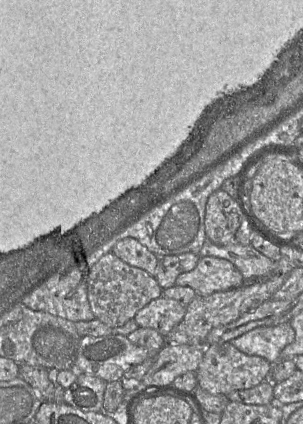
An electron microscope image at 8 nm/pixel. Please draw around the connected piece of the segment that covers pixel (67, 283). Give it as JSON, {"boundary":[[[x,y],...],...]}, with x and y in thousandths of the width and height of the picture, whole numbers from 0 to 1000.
{"boundary":[[[281,616],[231,644],[185,649],[86,698],[73,715],[244,762],[297,757],[307,741],[287,700],[287,651],[304,620]]]}

